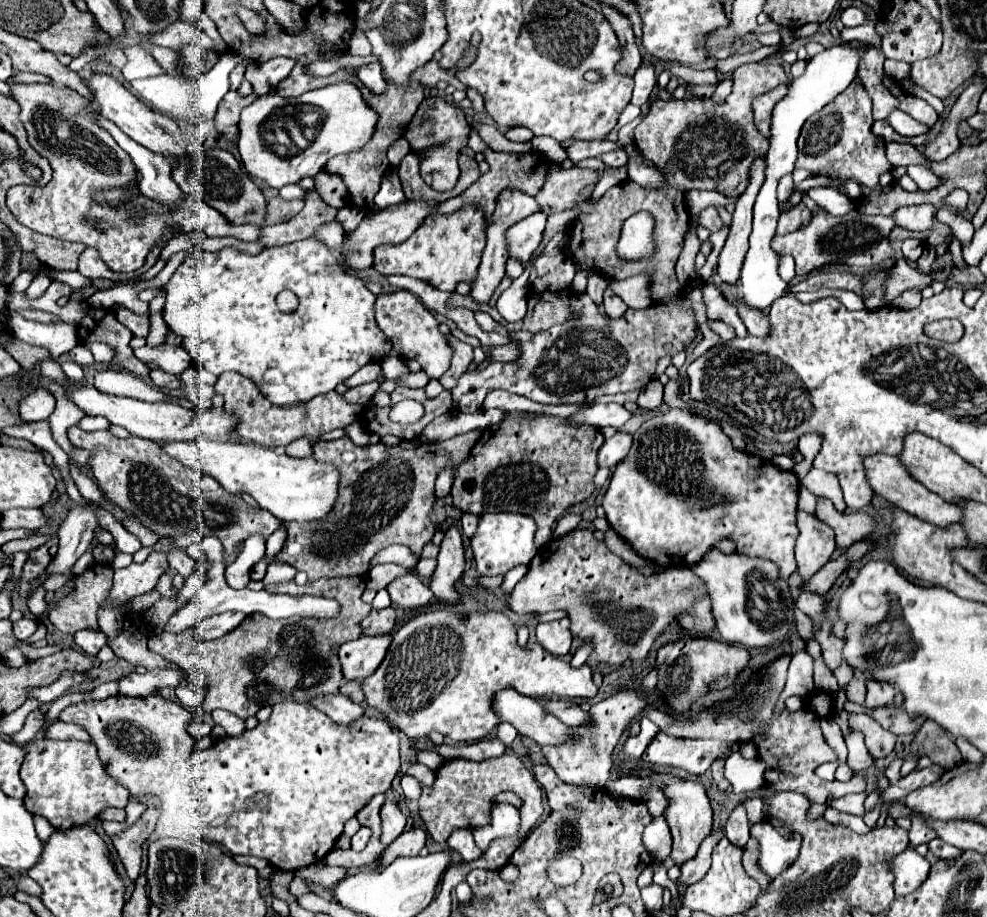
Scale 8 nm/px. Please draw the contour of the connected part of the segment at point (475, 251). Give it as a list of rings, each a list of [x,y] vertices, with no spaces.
[[[469,204],[455,214],[431,214],[413,232],[411,238],[397,246],[379,246],[375,250],[375,270],[381,276],[403,274],[419,278],[437,290],[453,292],[457,282],[473,282],[479,268],[479,256],[485,248],[485,214]]]

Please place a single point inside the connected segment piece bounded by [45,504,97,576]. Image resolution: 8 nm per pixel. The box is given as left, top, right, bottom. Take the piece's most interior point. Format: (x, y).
(76, 534)

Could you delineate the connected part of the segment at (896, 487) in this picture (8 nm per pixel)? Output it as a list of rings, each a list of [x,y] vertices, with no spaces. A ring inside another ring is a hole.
[[[887,454],[865,456],[863,466],[865,466],[865,476],[867,476],[867,482],[871,484],[871,488],[879,496],[883,496],[891,504],[895,504],[897,508],[903,508],[903,510],[911,512],[913,516],[919,516],[921,520],[929,520],[929,522],[933,522],[937,526],[947,526],[947,524],[953,524],[953,522],[961,520],[961,510],[955,504],[943,500],[935,492],[927,490],[923,484],[913,480],[909,476],[909,472],[901,466],[901,462],[895,456],[887,456]]]

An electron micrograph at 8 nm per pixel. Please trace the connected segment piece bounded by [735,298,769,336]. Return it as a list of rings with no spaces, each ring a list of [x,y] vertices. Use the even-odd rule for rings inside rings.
[[[735,300],[739,318],[745,322],[749,334],[753,336],[767,336],[769,334],[769,320],[757,310],[757,308],[747,308],[747,304],[743,304],[743,300]]]

